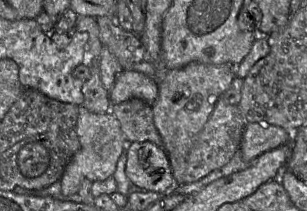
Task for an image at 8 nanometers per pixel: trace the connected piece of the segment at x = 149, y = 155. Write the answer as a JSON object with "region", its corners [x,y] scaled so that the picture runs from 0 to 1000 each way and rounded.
{"region":[[[492,673],[414,682],[407,820],[433,877],[489,910],[537,919],[570,886],[544,725]]]}

